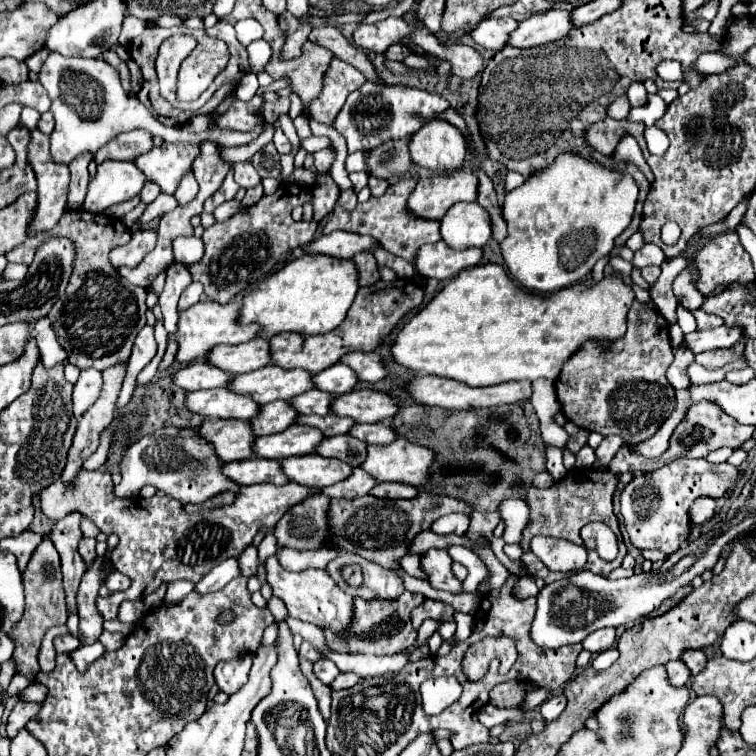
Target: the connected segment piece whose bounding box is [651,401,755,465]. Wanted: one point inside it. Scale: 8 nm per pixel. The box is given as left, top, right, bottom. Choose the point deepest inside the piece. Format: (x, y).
(704, 428)

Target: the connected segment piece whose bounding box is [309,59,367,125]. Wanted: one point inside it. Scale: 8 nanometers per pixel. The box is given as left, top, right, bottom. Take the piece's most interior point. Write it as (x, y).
(341, 78)

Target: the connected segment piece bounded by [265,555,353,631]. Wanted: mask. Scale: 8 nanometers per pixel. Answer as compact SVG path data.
M273 555L265 561L265 573L267 573L267 583L273 589L273 595L279 597L287 605L291 617L313 623L321 629L329 627L329 629L335 629L335 631L343 631L351 623L351 599L353 597L343 593L325 569L287 571L279 565L277 557Z

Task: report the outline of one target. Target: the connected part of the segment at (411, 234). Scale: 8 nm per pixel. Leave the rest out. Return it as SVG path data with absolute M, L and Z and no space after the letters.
M401 179L395 185L391 185L383 197L379 199L369 199L367 203L359 203L353 211L345 211L341 207L335 207L333 213L329 215L323 233L331 233L331 231L351 231L351 233L359 233L359 235L371 235L375 237L387 251L391 251L397 257L407 259L409 263L415 259L415 251L425 245L425 243L437 243L439 237L439 221L419 221L417 217L411 217L405 211L405 201L411 193L411 189L415 189L415 181L413 179Z

